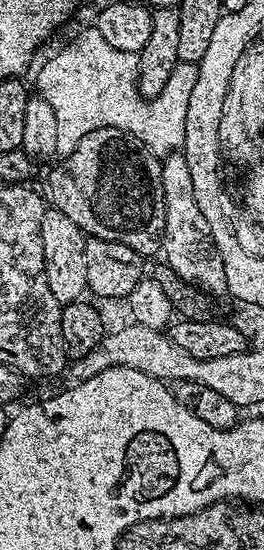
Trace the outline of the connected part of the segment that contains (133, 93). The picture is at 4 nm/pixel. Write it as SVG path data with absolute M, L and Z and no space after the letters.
M93 27L83 29L71 42L68 43L64 49L59 49L43 66L39 69L39 74L35 77L35 85L37 88L38 96L45 99L45 103L49 103L49 107L53 107L55 118L57 118L57 147L59 153L66 155L72 149L77 147L77 143L81 143L81 139L85 139L85 135L89 135L98 129L119 129L128 138L136 137L145 148L148 149L148 154L154 155L156 158L162 159L168 153L174 153L182 150L183 140L185 139L185 114L189 108L189 95L193 91L193 87L197 87L197 79L199 78L199 65L195 63L180 63L175 66L173 72L169 75L169 83L165 83L165 91L161 91L158 99L152 103L150 100L144 98L143 94L139 91L139 55L138 53L126 53L125 51L117 51L117 47L109 47L109 43L105 43L105 38L102 37L101 31L97 31Z

